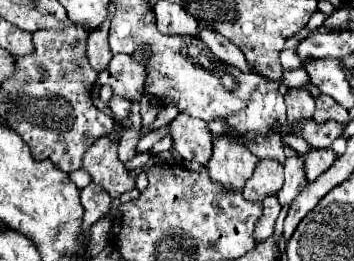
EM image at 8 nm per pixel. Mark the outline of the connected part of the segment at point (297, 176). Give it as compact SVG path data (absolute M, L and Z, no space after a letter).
M292 157L292 159L286 159L284 165L286 165L286 169L284 169L286 181L284 181L284 187L278 193L278 201L280 201L282 207L290 205L300 195L300 191L306 187L304 163L298 157Z

